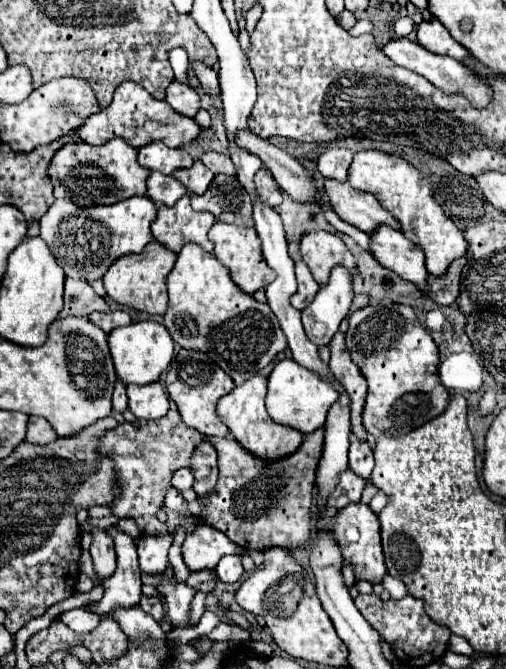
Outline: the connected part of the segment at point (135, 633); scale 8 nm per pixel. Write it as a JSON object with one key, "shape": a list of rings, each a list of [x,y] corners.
{"shape":[[[118,607],[118,611],[110,613],[122,631],[128,635],[130,641],[144,641],[144,639],[164,639],[166,633],[160,629],[158,621],[152,615],[144,613],[140,607]]]}

